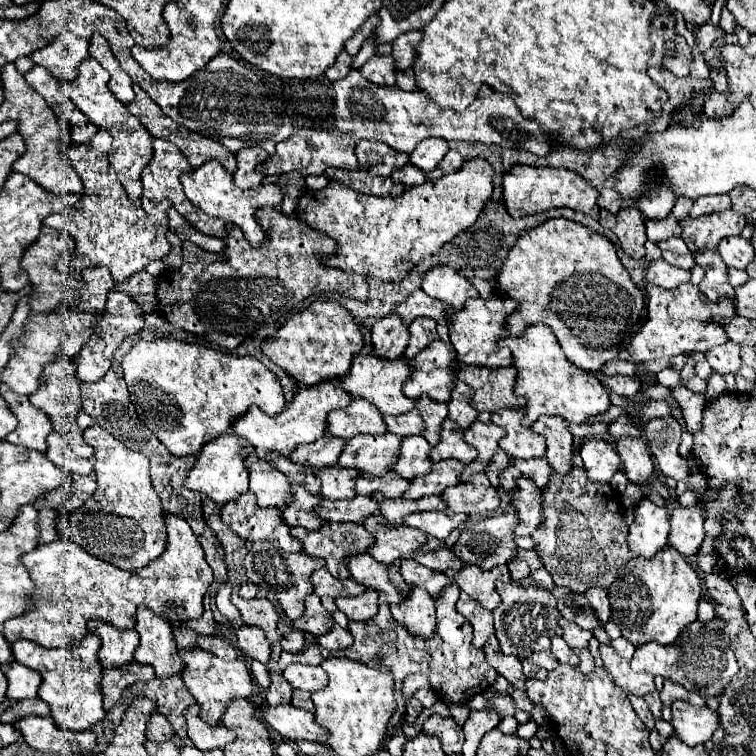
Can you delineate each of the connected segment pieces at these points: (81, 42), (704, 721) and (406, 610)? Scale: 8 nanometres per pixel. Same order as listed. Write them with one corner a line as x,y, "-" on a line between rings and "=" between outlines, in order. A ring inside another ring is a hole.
61,33
49,47
39,49
31,55
37,65
49,69
63,81
75,81
79,65
89,57
89,39
=
675,701
671,705
673,719
671,725
675,727
675,737
683,743
695,747
703,745
713,737
713,733
721,727
717,711
711,707
693,707
687,701
=
413,587
405,589
407,599
399,605
391,605
391,613
411,635
431,639
435,633
435,597
427,591

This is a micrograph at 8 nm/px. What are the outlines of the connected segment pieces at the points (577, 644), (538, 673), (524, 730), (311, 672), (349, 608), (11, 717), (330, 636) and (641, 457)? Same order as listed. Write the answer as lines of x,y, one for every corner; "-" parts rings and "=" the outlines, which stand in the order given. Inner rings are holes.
563,617
559,619
559,627
563,629
563,639
567,641
567,645
569,645
571,649
583,649
583,647
587,647
589,639
593,637
591,631
585,631
585,629
581,629
577,623
567,621
567,619
563,619
=
527,660
522,661
522,670
523,670
523,674
528,679
545,680
548,675
548,672
545,669
539,667
536,664
532,664
=
531,719
528,722
521,724
518,727
515,735
521,737
522,739
530,739
536,735
538,727
538,724
533,719
=
295,663
289,665
283,671
283,677
291,683
293,689
303,689
303,691
319,691
327,685
327,675
321,667
313,667
313,665
303,665
303,663
=
367,589
359,597
339,597
335,603
351,621
369,621
377,613
377,597
375,591
=
39,697
35,699
23,699
13,703
3,715
1,715
1,723
15,723
27,715
41,715
41,717
51,717
51,711
47,707
45,701
41,701
=
333,625
329,633
317,637
317,641
327,647
327,649
345,649
345,647
351,647
353,645
353,635
349,629
343,629
339,625
=
623,437
617,441
617,453
623,461
623,473
631,483
645,485
653,475
653,459
645,439

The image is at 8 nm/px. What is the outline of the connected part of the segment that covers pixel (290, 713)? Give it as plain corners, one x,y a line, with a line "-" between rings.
293,705
265,707
263,719
267,725
271,725
283,737
293,739
293,741
309,739
309,741
325,743
331,737
331,731
327,731
323,725
319,725
311,711
303,711

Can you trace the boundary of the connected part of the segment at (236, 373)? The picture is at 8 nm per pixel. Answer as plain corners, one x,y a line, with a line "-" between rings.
167,337
139,341
123,357
123,373
139,419
175,457
197,455
203,443
227,433
251,405
259,405
267,415
285,409
281,383
261,361
231,357
199,343

